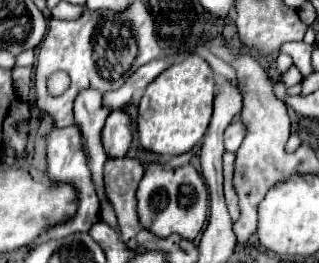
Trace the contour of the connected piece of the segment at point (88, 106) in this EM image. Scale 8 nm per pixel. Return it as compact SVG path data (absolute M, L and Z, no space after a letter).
M86 89L76 97L74 103L74 117L76 123L82 125L82 133L86 135L88 151L90 151L90 169L94 177L94 185L98 189L98 197L104 201L104 181L102 181L102 167L106 163L106 153L100 145L100 131L102 125L112 109L104 107L102 93L94 89Z

